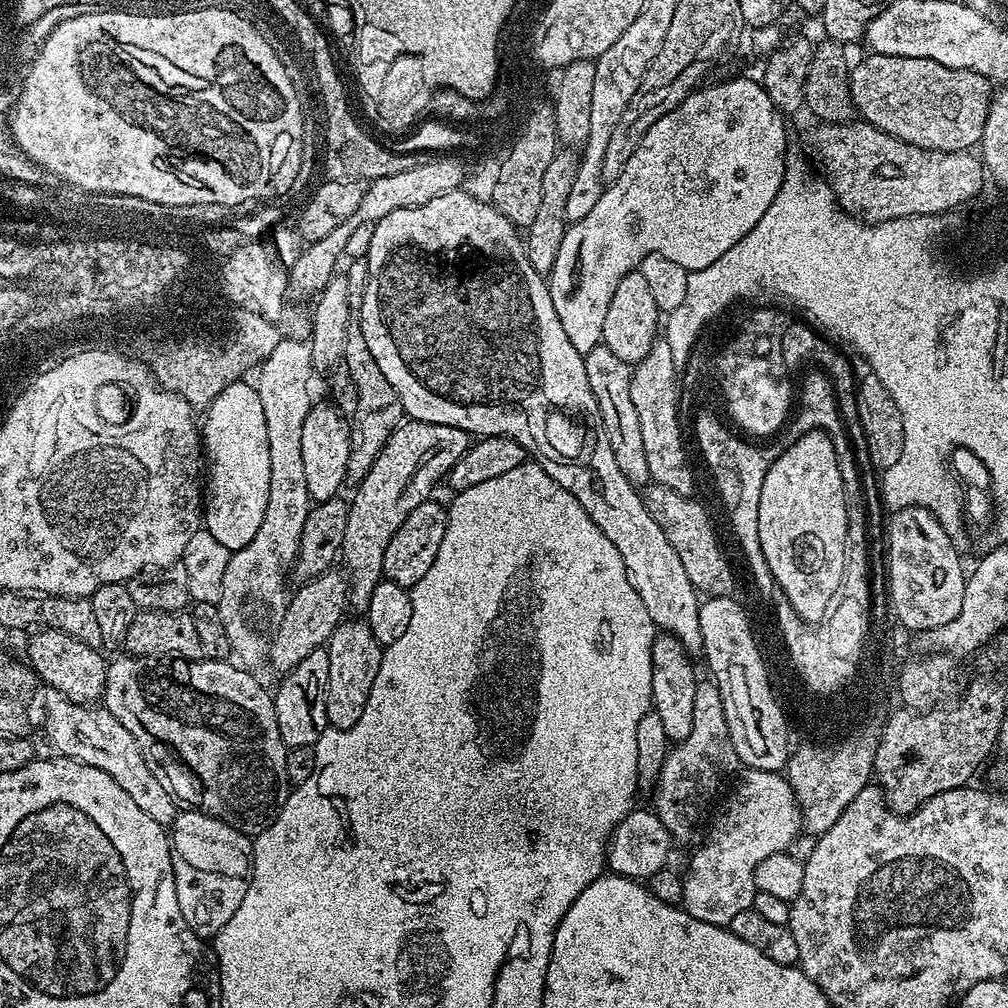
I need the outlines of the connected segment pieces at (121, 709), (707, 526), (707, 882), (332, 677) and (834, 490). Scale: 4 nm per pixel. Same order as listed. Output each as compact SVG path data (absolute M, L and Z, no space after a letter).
M120 654L120 657L109 663L108 673L106 674L106 686L104 687L104 695L102 697L103 707L108 709L110 714L114 714L114 718L120 717L120 714L126 716L126 710L130 714L136 714L140 722L144 722L144 726L154 732L160 738L170 738L171 749L178 759L185 763L189 769L197 776L203 786L203 802L201 809L208 811L212 816L218 817L219 820L226 821L228 825L234 826L244 835L254 836L272 824L281 810L281 806L285 804L290 791L288 783L288 775L286 774L286 758L288 757L288 749L282 742L281 735L278 731L277 715L274 713L274 698L271 691L268 691L248 672L247 669L225 660L206 660L199 659L188 661L180 657L172 659L149 657L149 656L129 656Z
M655 482L649 483L642 495L650 518L654 518L658 526L662 526L662 534L666 534L670 546L674 546L674 551L678 553L678 559L682 561L682 567L686 569L686 575L697 593L714 596L731 593L732 568L720 549L720 540L712 529L712 520L708 517L707 510L696 498L683 496Z
M748 768L737 780L710 824L704 844L683 871L681 907L699 921L727 927L735 915L752 907L756 897L754 870L771 854L787 851L802 821L788 779L780 772Z
M348 618L336 625L326 651L330 658L326 678L326 718L333 728L349 728L362 718L362 710L366 710L366 698L370 698L370 686L374 686L374 678L378 678L384 648L363 619Z
M809 431L809 436L800 436L785 452L781 451L766 470L766 482L762 482L762 494L758 502L758 542L762 542L762 554L770 574L780 576L783 592L800 608L805 619L823 621L833 607L837 595L831 593L831 586L841 586L844 575L838 572L838 564L846 558L846 508L838 498L838 481L834 446L828 433Z

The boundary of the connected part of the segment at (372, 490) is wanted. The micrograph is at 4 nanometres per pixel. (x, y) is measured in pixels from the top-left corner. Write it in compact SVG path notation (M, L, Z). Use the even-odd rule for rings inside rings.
M405 419L388 437L383 450L372 464L372 469L362 477L356 488L356 493L350 496L348 517L346 518L346 538L340 547L339 559L344 560L343 571L348 582L348 603L354 609L367 609L370 594L374 594L374 586L378 586L384 570L386 546L390 546L390 538L398 534L398 526L406 522L410 510L422 502L426 502L433 495L436 483L447 477L449 470L466 454L470 443L470 433L458 430L458 426L442 426L436 422L422 422L421 420Z

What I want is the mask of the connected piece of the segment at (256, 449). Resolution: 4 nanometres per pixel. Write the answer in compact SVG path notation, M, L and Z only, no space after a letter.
M243 379L236 380L208 405L204 424L202 420L202 452L206 457L206 495L202 500L202 524L208 532L231 554L242 550L246 542L258 534L266 502L270 499L270 441L266 438L266 414L262 414L262 398L255 387Z

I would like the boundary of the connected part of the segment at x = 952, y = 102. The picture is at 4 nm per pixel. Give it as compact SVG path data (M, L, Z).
M868 54L851 69L848 77L848 89L852 95L852 105L856 107L859 119L865 124L873 124L878 130L922 146L935 152L962 152L972 150L979 145L982 130L988 113L988 103L993 93L988 92L990 81L974 70L954 70L934 62L930 58L898 58L886 54Z

